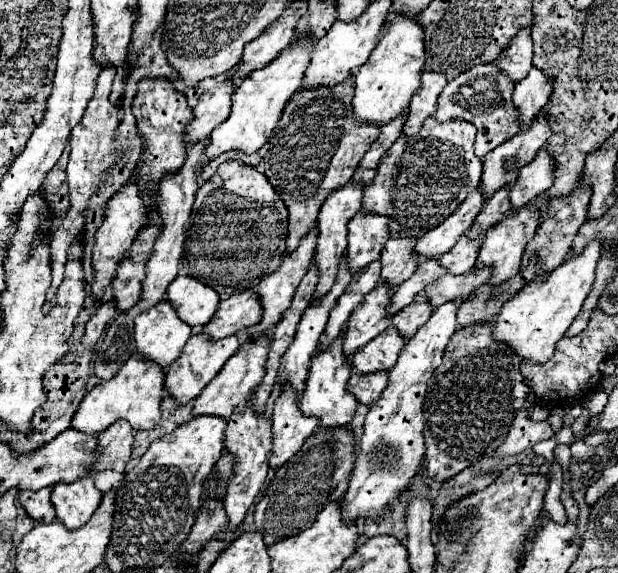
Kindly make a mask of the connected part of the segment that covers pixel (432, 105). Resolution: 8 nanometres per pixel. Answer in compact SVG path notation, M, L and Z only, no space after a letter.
M425 71L421 75L421 85L415 91L415 95L411 97L407 119L403 125L405 135L417 135L419 133L423 121L435 113L437 97L445 85L447 85L445 75L431 73L431 71Z

